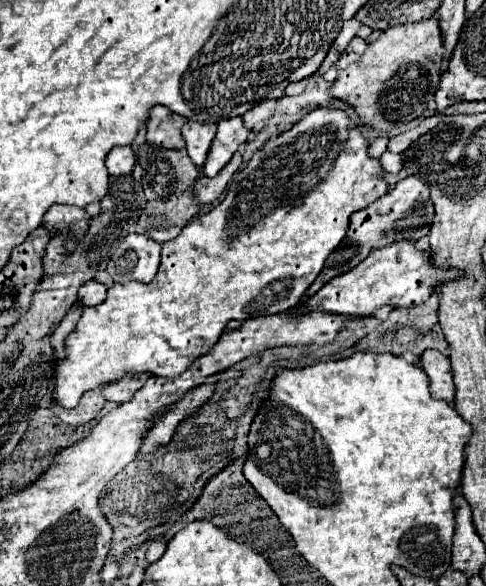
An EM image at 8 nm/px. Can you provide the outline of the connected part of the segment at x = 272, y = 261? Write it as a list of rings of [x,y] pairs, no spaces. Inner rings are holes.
[[[316,107],[314,111],[310,111],[306,117],[302,117],[296,125],[292,125],[292,129],[280,133],[274,141],[268,141],[262,149],[258,149],[252,159],[246,163],[244,169],[238,171],[238,175],[234,177],[234,181],[228,187],[228,193],[224,197],[224,201],[216,207],[212,207],[208,213],[196,217],[194,221],[190,221],[190,225],[186,225],[186,229],[182,229],[182,233],[170,241],[166,241],[162,245],[162,261],[160,261],[160,269],[154,277],[154,281],[150,283],[140,283],[140,281],[130,281],[126,285],[114,283],[108,289],[108,297],[94,307],[84,307],[82,317],[76,325],[76,329],[66,337],[66,359],[58,363],[56,369],[56,381],[54,381],[54,399],[58,405],[70,409],[78,405],[78,399],[82,397],[82,393],[90,391],[90,389],[100,389],[106,383],[112,383],[116,379],[120,379],[124,373],[152,373],[152,375],[160,375],[166,379],[174,379],[178,377],[178,373],[182,373],[196,357],[200,357],[202,353],[206,353],[214,341],[218,341],[220,333],[224,331],[226,323],[230,319],[250,319],[250,317],[258,317],[258,315],[274,315],[274,313],[282,313],[288,311],[290,307],[298,305],[306,293],[306,289],[314,283],[314,279],[318,277],[318,273],[324,267],[324,261],[328,259],[328,255],[342,243],[342,239],[346,237],[346,229],[350,225],[350,215],[358,209],[364,209],[366,205],[374,203],[376,199],[380,199],[384,193],[388,193],[390,185],[386,183],[386,171],[380,165],[380,159],[372,159],[368,155],[368,141],[362,135],[362,129],[358,125],[354,125],[350,121],[350,117],[346,115],[346,111],[342,109],[330,109],[330,107]],[[256,217],[258,221],[254,221],[254,225],[246,225],[240,231],[240,221],[242,219],[250,219]]]

